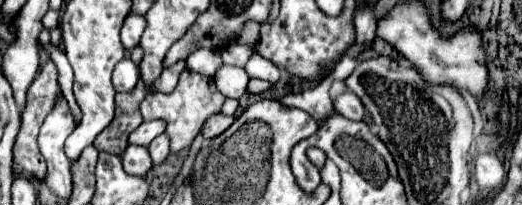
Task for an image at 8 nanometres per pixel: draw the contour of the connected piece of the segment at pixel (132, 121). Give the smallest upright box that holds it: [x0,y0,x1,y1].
[94,81,150,155]

